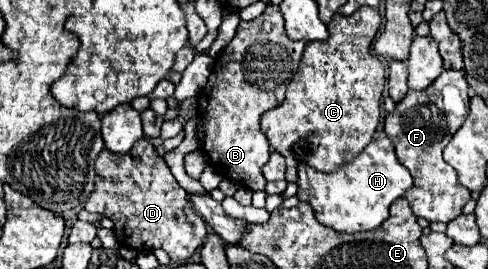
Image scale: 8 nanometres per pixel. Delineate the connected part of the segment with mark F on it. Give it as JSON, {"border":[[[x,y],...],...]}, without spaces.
{"border":[[[444,70],[426,90],[410,90],[406,94],[406,100],[396,104],[394,112],[386,116],[386,134],[396,146],[396,156],[398,160],[410,170],[414,184],[412,188],[404,194],[406,200],[410,202],[410,208],[416,216],[422,216],[430,222],[450,222],[456,216],[462,214],[462,206],[470,200],[470,192],[458,182],[456,172],[444,162],[442,150],[446,144],[452,140],[454,132],[464,124],[466,116],[470,112],[470,98],[468,98],[468,82],[462,70]]]}

